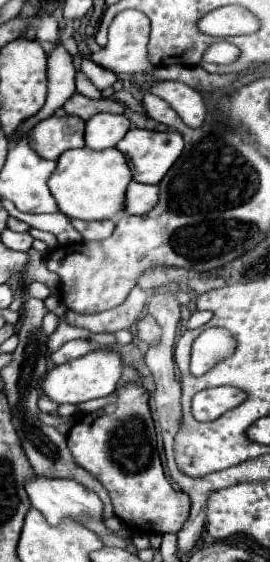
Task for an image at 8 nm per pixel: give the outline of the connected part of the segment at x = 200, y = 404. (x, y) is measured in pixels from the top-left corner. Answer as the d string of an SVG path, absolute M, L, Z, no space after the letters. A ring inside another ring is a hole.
M231 386L207 388L199 391L192 399L192 415L198 421L212 421L232 407L242 403L242 391L236 393Z

